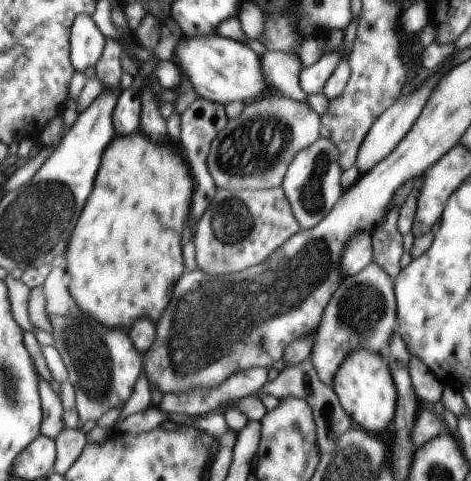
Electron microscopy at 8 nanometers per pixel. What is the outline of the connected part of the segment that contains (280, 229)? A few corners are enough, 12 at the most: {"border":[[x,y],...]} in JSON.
{"border":[[281,186],[217,189],[192,234],[197,269],[259,264],[302,225]]}

